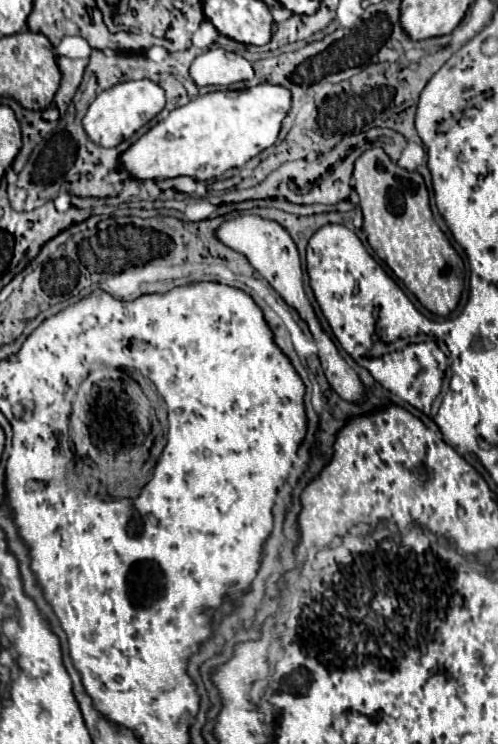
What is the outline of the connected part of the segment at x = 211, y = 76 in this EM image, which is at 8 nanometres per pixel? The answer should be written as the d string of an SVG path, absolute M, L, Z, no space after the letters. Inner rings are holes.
M210 49L198 55L190 67L196 85L232 85L254 77L250 61L224 49Z

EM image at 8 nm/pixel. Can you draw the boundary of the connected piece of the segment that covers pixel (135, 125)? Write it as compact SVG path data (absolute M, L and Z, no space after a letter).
M142 79L142 81L124 81L106 91L102 91L94 103L88 107L84 115L84 131L86 135L100 147L116 147L122 139L130 139L140 127L144 127L152 117L156 117L166 105L164 91L158 83Z

